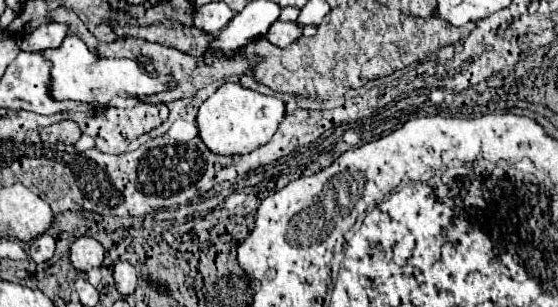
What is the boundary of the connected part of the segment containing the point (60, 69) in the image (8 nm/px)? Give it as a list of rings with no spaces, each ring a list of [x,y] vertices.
[[[66,35],[62,47],[42,51],[42,55],[54,63],[52,67],[52,97],[54,99],[72,99],[72,101],[96,105],[96,103],[108,103],[114,95],[120,95],[120,97],[152,95],[172,85],[172,79],[168,75],[148,75],[132,59],[100,59],[86,49],[84,41],[72,35]]]

